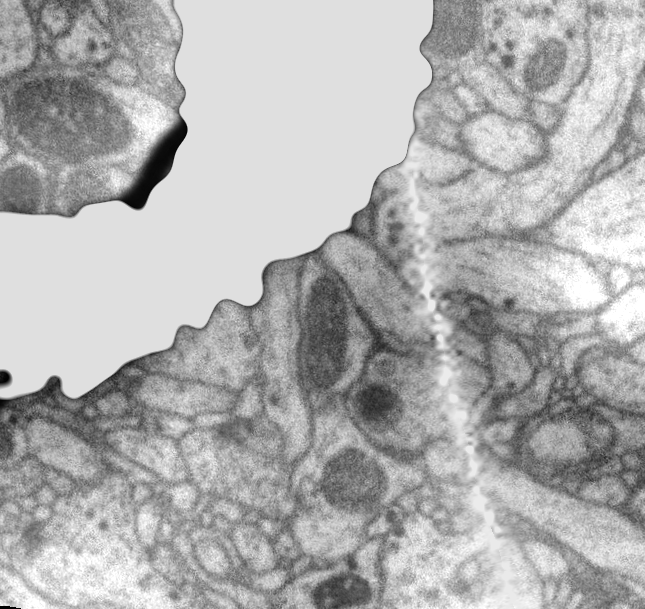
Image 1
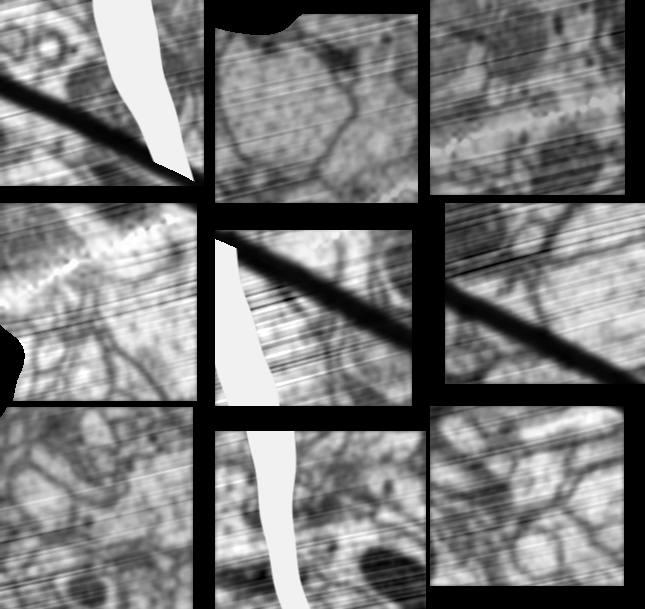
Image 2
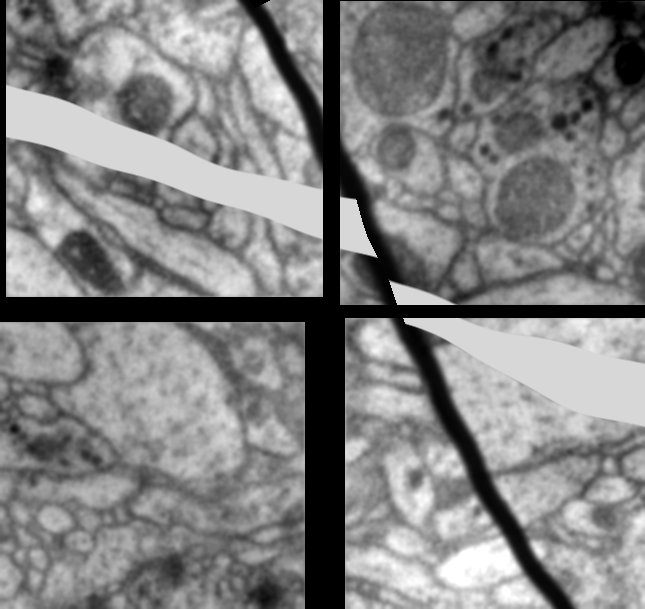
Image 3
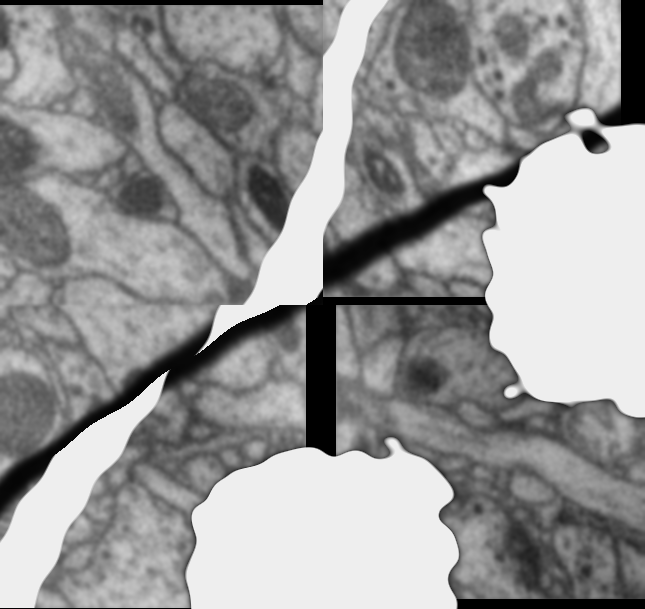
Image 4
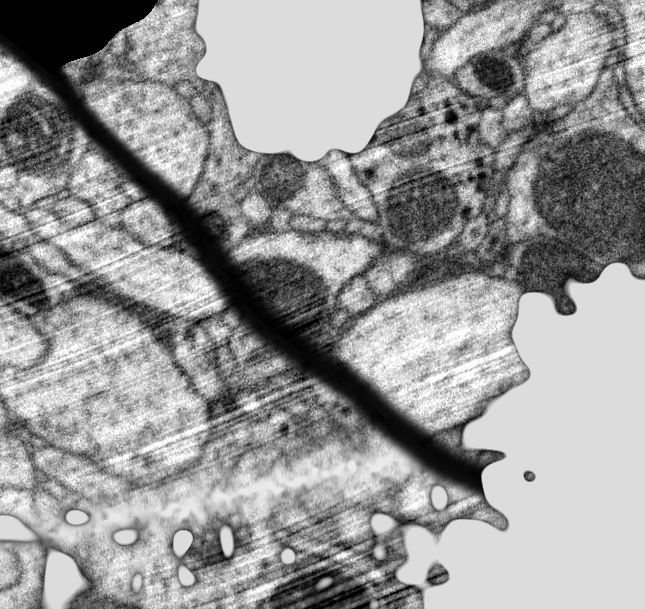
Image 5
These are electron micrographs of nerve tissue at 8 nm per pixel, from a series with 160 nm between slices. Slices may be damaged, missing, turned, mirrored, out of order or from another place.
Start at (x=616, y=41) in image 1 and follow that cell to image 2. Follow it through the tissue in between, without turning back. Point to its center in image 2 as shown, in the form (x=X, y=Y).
(x=596, y=225)

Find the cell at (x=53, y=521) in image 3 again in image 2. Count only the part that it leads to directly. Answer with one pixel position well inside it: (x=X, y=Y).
(x=96, y=431)

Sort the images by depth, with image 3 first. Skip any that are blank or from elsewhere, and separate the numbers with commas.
3, 5, 2, 4, 1

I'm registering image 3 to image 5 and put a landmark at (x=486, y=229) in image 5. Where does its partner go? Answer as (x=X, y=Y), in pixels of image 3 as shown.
(x=604, y=230)

